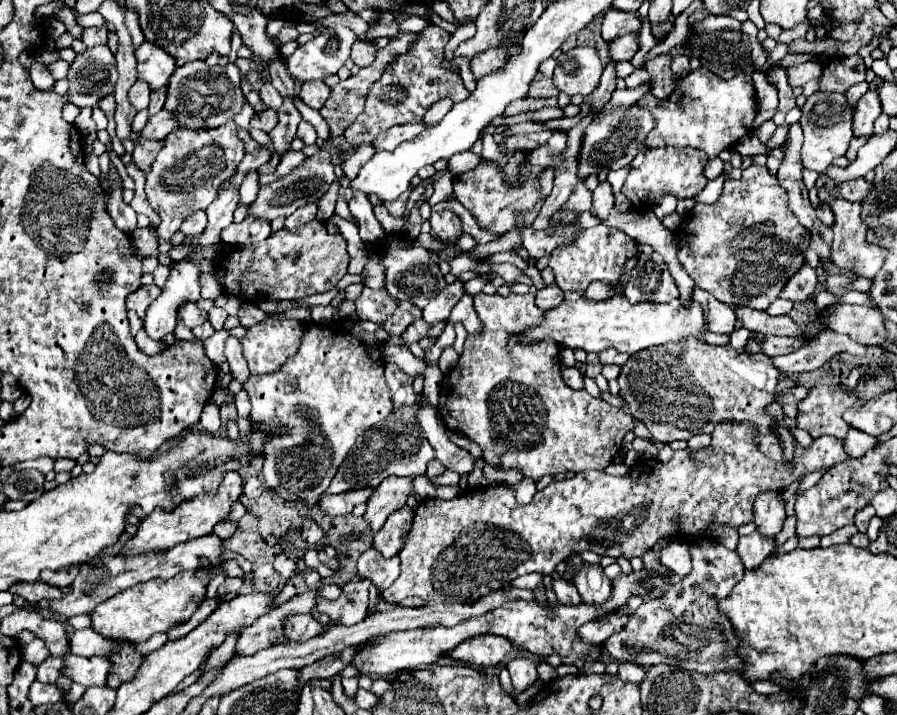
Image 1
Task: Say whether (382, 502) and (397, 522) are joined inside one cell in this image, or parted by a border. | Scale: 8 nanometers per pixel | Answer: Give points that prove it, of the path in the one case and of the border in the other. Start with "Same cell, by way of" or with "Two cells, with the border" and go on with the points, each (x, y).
Two cells, with the border (372, 537), (382, 529), (386, 519), (394, 511), (397, 511), (406, 504)

